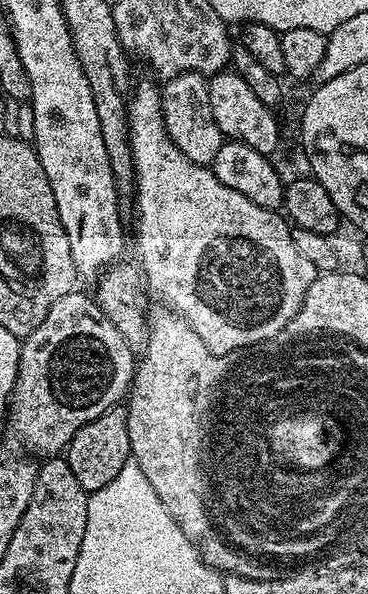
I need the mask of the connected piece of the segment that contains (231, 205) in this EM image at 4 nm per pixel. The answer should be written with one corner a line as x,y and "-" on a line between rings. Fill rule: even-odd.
153,79
150,80
142,80
139,84
137,81
128,101
130,149
134,163
132,203
138,207
138,221
134,224
134,244
138,247
136,260
140,265
145,283
153,295
155,292
166,303
163,305
169,306
179,316
183,316
192,326
192,330
196,330
196,334
200,334
200,342
204,342
204,346
208,346
208,350
212,350
216,354
223,356
229,352
236,352
239,348
247,348
264,340
271,340
272,337
281,335
289,327
292,318
300,310
303,298
308,294
308,286
312,286
312,282
320,273
314,269
312,262
308,262
308,258
304,258
304,254
300,254
300,250
296,250
296,242
292,242
290,233
291,225
285,215
279,214
272,208
256,206
256,202
244,198
244,194
236,194
236,190
224,186
224,182
220,182
220,178
214,176
214,172
209,166
192,162
190,158
184,158
184,154
180,154
180,150
172,142
172,138
168,138
168,130
164,126
162,94
159,85

